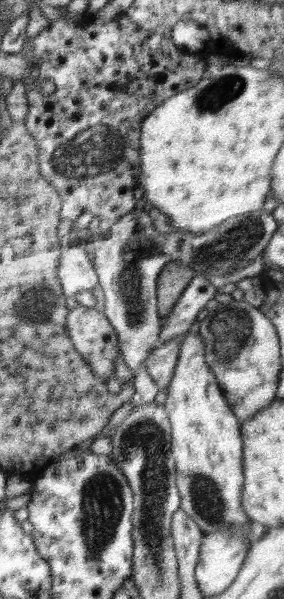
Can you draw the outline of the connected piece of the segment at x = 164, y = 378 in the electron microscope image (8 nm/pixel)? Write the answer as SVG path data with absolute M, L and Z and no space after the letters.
M185 334L175 336L175 338L158 345L151 351L147 362L144 363L145 370L159 390L167 388L173 378L183 339L185 339Z

